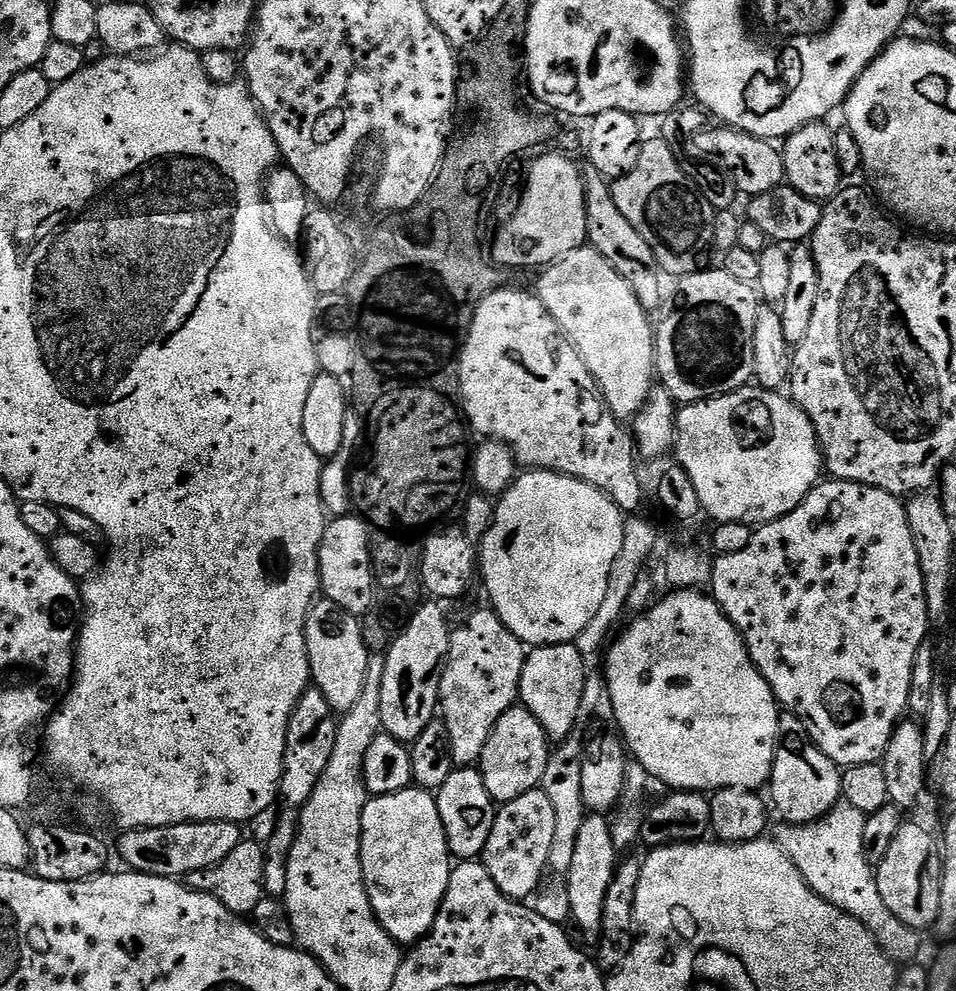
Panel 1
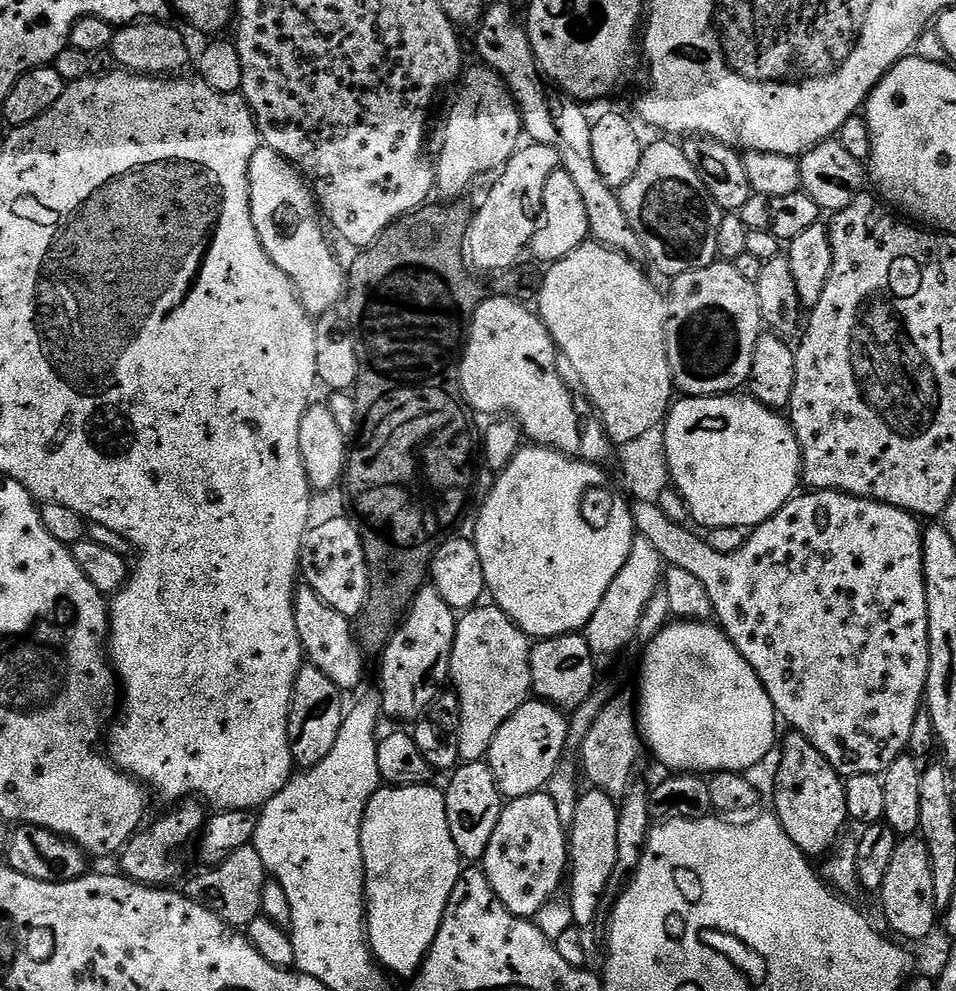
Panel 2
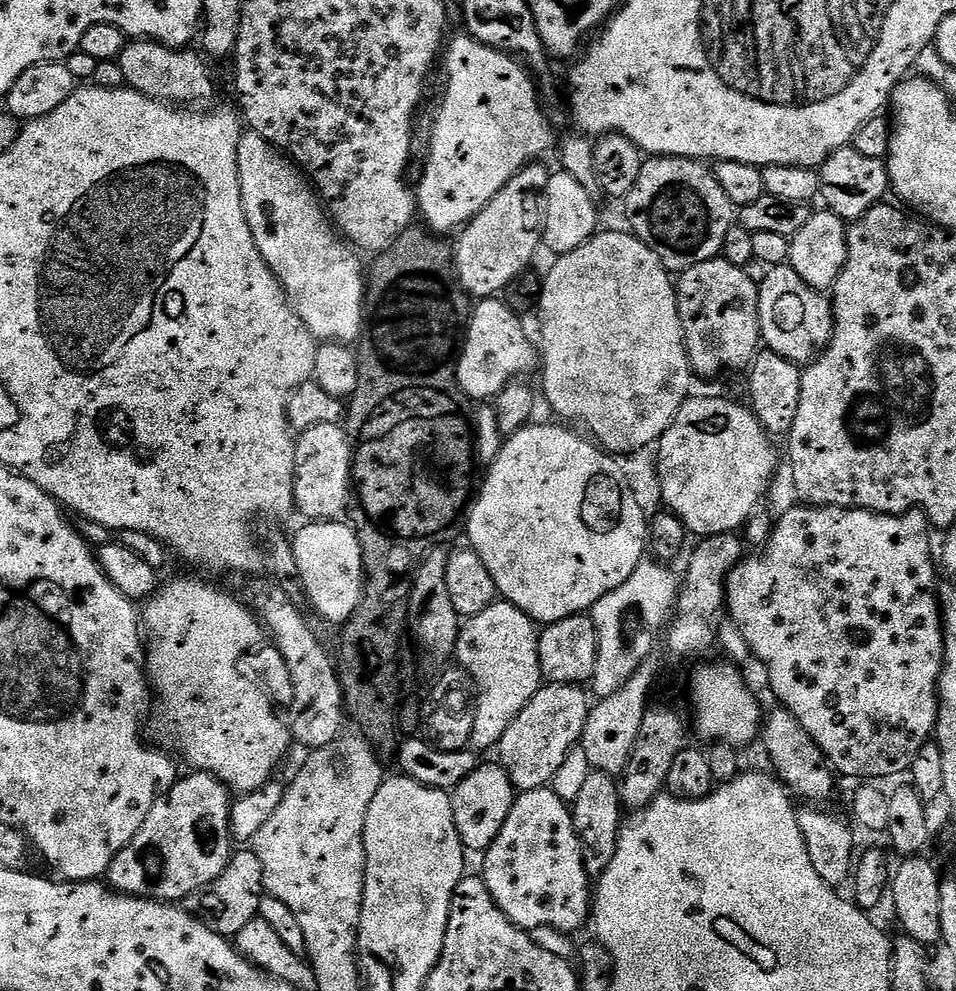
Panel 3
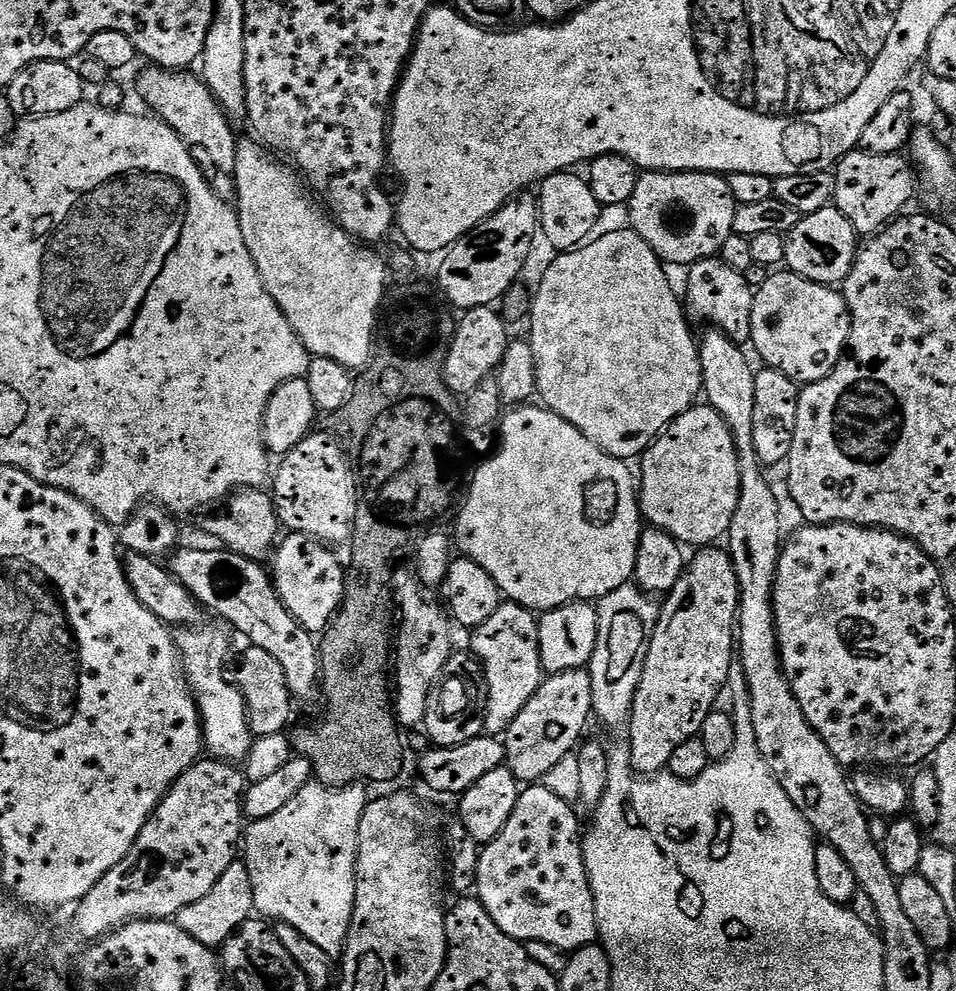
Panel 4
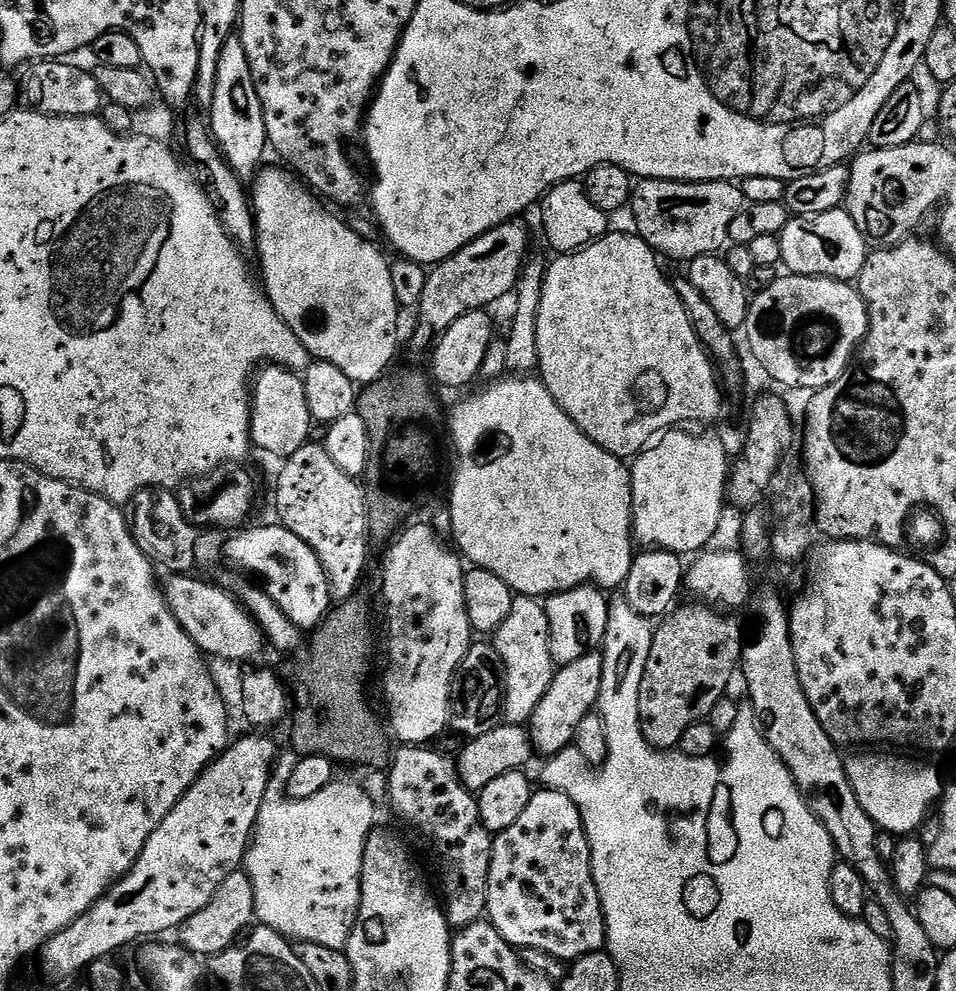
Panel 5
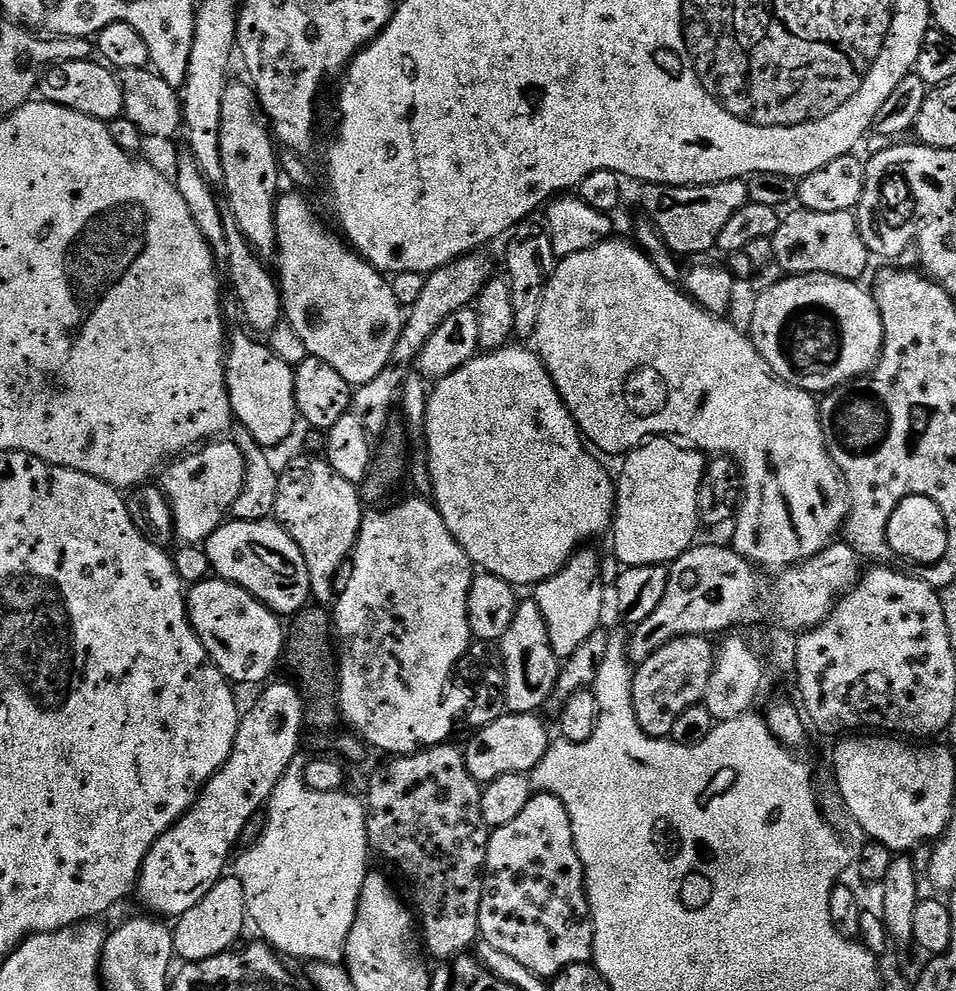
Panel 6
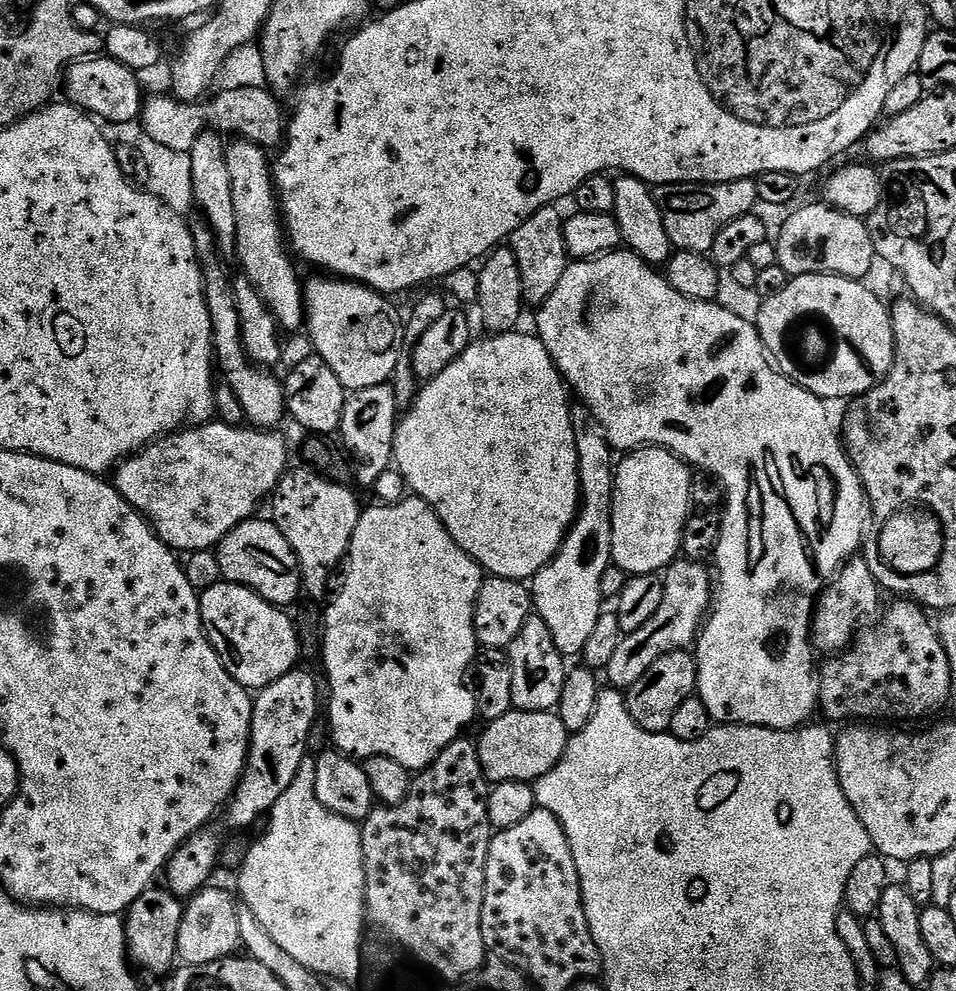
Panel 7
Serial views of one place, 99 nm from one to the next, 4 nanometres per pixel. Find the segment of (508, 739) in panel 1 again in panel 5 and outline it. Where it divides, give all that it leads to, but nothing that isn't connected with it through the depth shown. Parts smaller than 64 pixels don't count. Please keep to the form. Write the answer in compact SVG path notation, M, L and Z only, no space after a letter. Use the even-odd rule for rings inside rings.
M590 650L578 662L563 665L553 675L546 694L530 714L532 720L526 724L528 738L533 749L544 758L556 758L564 747L571 745L576 738L578 722L588 716L597 707L600 699L600 679L602 678L602 655L599 651Z

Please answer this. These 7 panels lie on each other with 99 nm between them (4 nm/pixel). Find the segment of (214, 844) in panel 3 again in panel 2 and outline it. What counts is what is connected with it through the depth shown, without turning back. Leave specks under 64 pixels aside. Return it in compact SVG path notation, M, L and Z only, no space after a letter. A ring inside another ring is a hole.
M184 802L173 808L176 809L166 813L161 820L154 821L152 825L149 823L143 830L137 831L124 845L119 857L119 871L129 880L138 880L149 886L168 886L173 883L171 880L179 878L180 860L176 855L183 844L188 844L191 840L193 843L194 838L199 837L206 819L206 808L200 802Z

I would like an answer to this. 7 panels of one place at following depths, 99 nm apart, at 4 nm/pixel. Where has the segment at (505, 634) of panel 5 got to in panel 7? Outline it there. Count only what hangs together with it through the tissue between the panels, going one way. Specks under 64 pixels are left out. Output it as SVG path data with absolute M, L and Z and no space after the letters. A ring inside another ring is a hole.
M533 614L526 626L522 626L518 639L506 651L514 674L513 709L522 712L550 712L559 709L566 675L566 660L554 646L546 622L542 622L540 616Z

